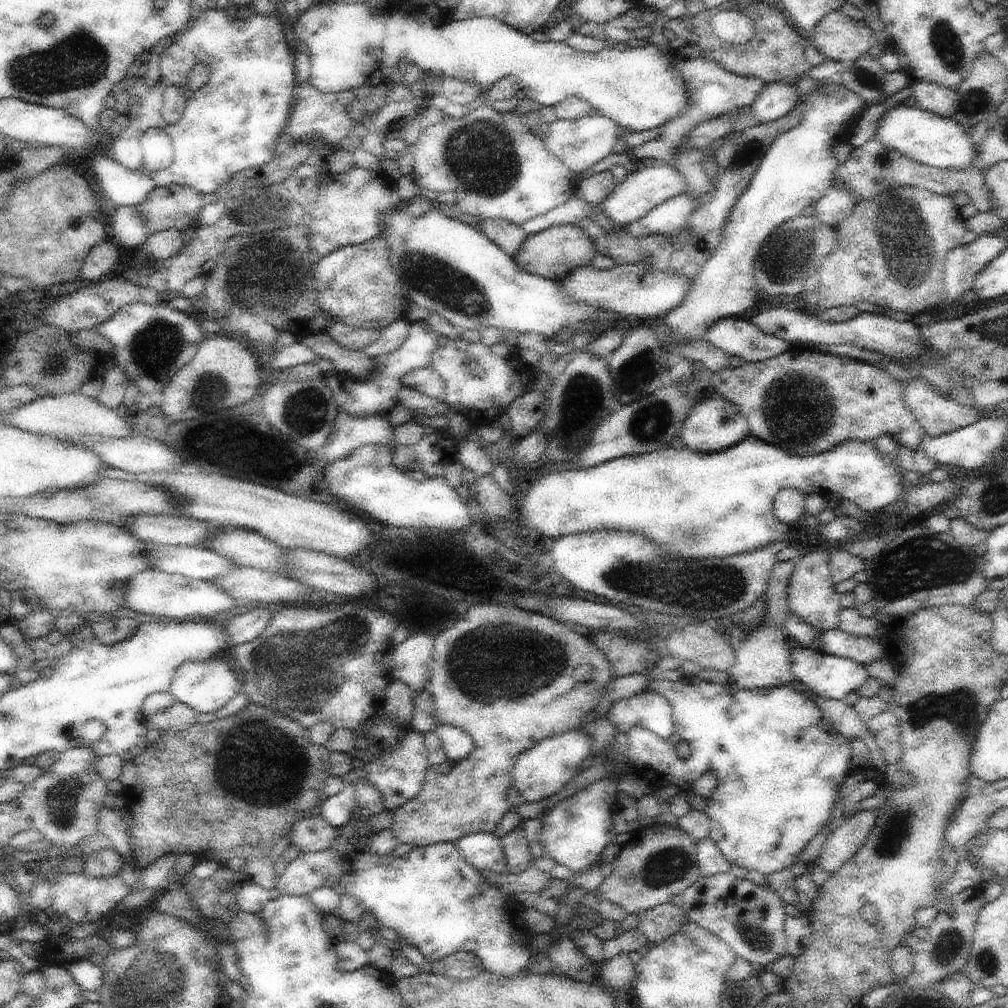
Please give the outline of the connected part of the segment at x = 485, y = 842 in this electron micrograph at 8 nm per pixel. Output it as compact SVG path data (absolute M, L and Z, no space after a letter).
M472 833L454 844L476 870L498 874L507 872L507 858L501 838L494 833Z

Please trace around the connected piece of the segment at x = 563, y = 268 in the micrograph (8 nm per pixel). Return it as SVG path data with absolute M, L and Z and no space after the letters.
M554 225L534 236L528 237L512 257L521 271L546 277L551 281L563 279L573 268L590 264L598 255L592 237L580 225Z

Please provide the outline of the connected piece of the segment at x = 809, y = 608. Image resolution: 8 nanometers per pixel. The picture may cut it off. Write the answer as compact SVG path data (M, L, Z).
M821 549L800 557L788 583L789 608L797 617L800 617L800 620L819 632L836 628L840 622L840 613L844 609L840 604L840 594L832 580L829 562L830 553Z

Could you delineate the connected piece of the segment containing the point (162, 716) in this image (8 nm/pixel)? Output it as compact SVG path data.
M176 701L164 712L148 715L143 720L143 725L151 733L164 731L185 731L196 723L197 712L187 704Z

